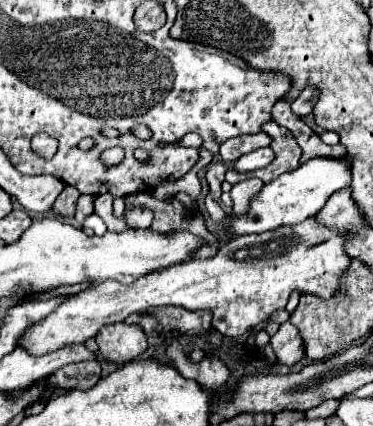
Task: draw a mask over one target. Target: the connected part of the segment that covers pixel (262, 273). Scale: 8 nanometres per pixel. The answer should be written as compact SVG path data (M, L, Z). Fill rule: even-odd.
M308 217L306 221L290 227L278 227L274 231L258 233L258 235L242 235L226 245L220 247L220 251L204 261L186 261L174 267L166 267L162 271L154 271L150 275L144 275L142 279L136 279L130 285L118 283L118 281L104 281L90 285L88 289L80 291L78 295L70 297L66 303L62 303L56 311L52 311L46 319L32 325L20 345L24 345L32 355L44 355L50 351L56 351L60 347L72 345L72 343L84 343L86 339L94 337L102 327L114 325L120 321L126 321L132 313L144 313L150 307L166 307L176 305L184 307L188 311L208 309L212 313L212 325L226 337L242 337L248 327L254 327L268 319L268 315L276 309L286 307L288 297L294 289L300 293L312 293L322 299L328 299L338 289L338 277L348 269L350 257L344 249L344 239L340 231L326 229L316 223L314 217Z

